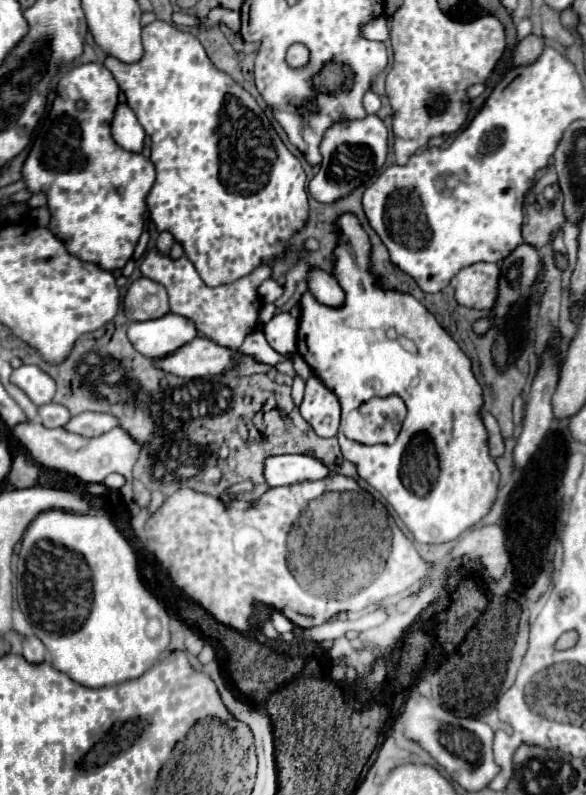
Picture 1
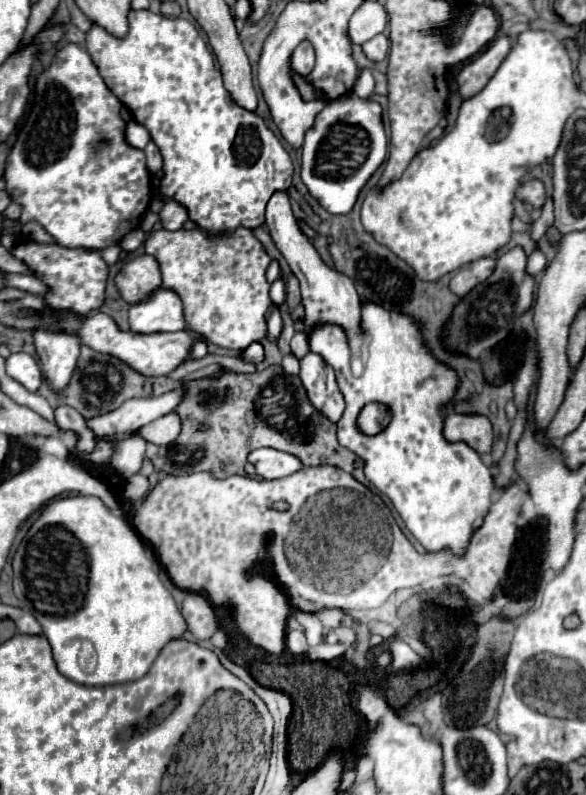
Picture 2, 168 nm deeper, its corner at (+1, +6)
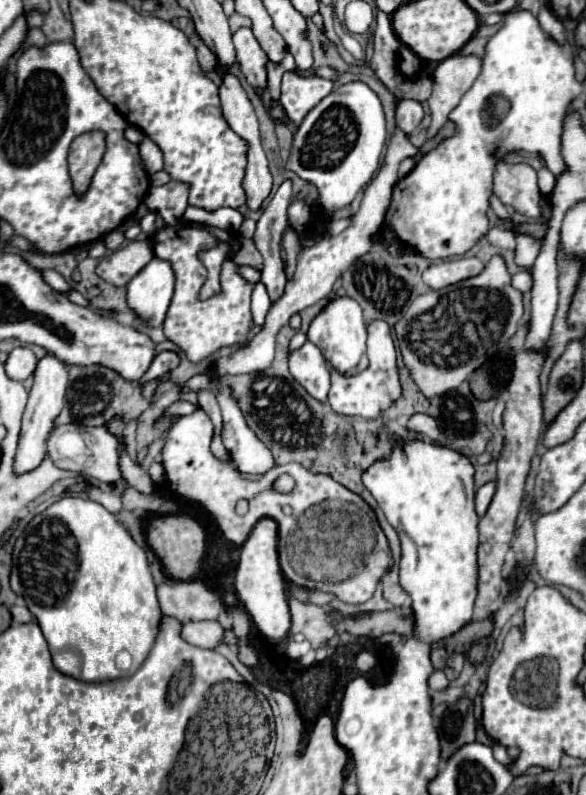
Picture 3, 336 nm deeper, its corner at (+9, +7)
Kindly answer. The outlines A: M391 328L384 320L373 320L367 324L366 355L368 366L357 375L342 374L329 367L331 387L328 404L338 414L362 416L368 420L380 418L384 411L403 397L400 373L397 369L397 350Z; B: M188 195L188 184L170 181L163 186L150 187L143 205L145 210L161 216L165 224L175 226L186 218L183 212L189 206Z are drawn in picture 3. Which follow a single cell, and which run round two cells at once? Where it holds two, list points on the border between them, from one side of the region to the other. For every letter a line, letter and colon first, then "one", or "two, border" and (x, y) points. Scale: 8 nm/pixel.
A: one
B: one

